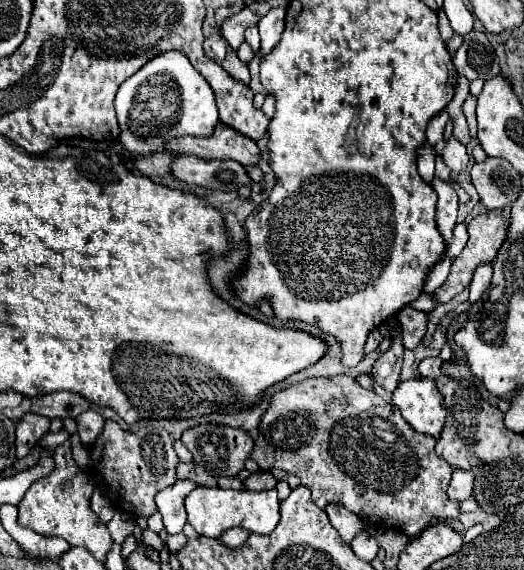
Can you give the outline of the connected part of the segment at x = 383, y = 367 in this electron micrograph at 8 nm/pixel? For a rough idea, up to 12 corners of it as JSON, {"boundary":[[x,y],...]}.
{"boundary":[[402,328],[372,366],[372,378],[394,390],[400,382]]}

